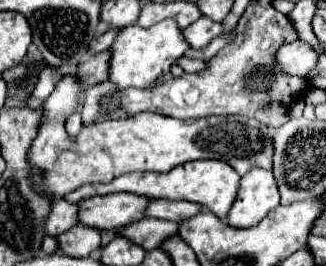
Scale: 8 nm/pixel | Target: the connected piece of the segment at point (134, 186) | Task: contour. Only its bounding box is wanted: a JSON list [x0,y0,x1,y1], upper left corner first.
[64,161,240,221]

